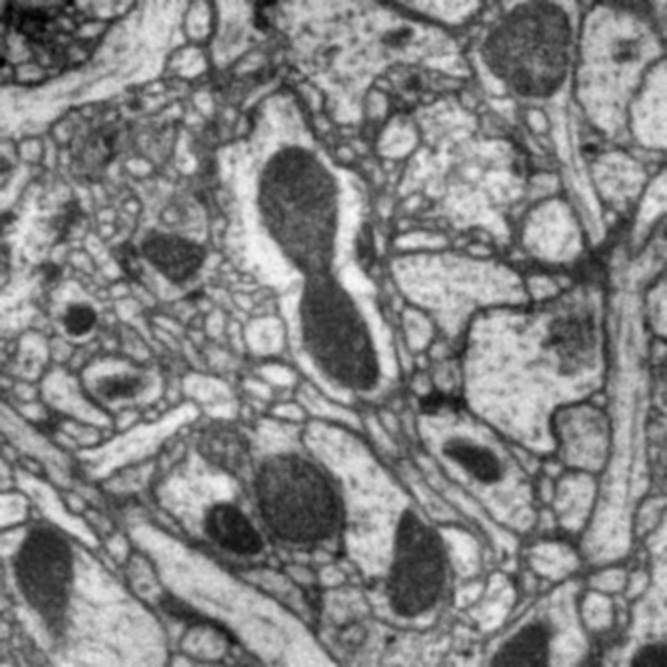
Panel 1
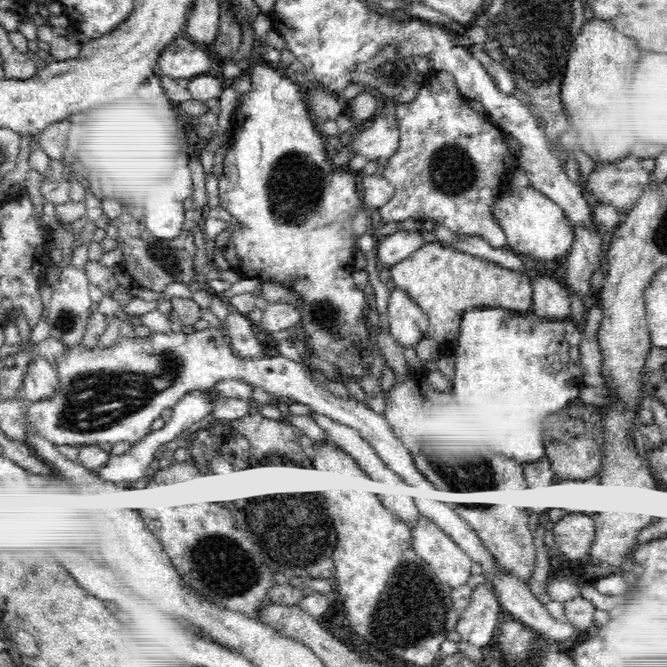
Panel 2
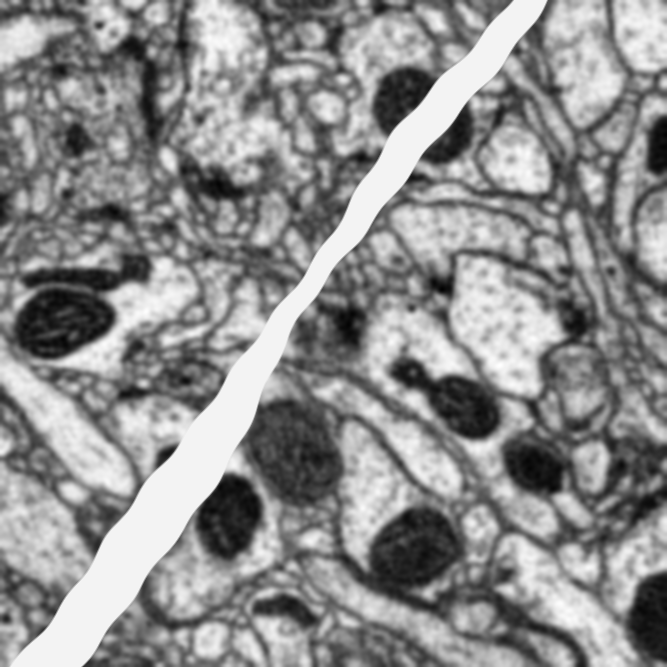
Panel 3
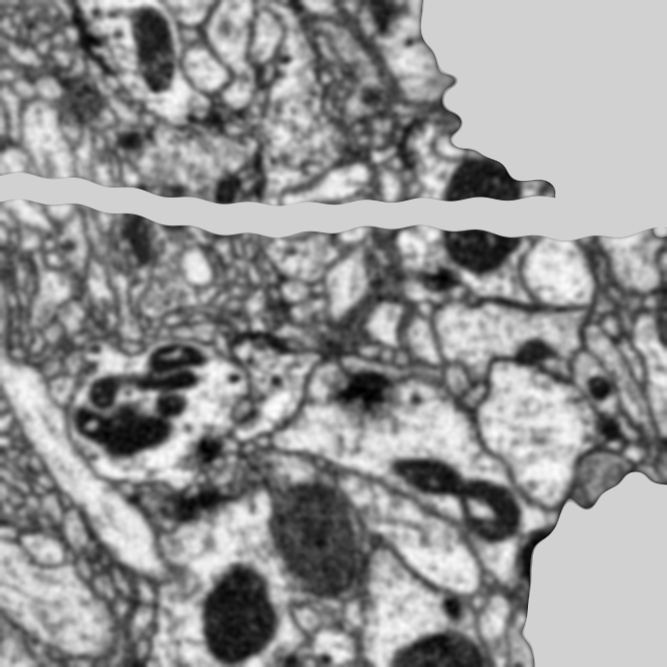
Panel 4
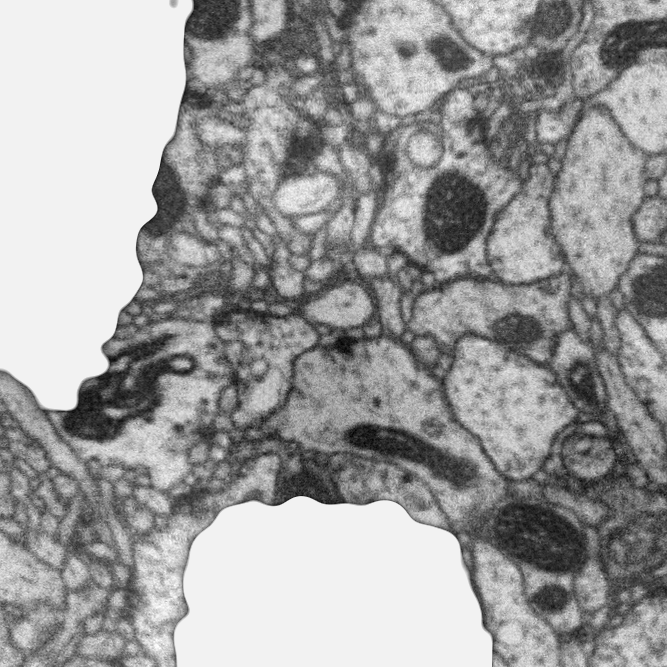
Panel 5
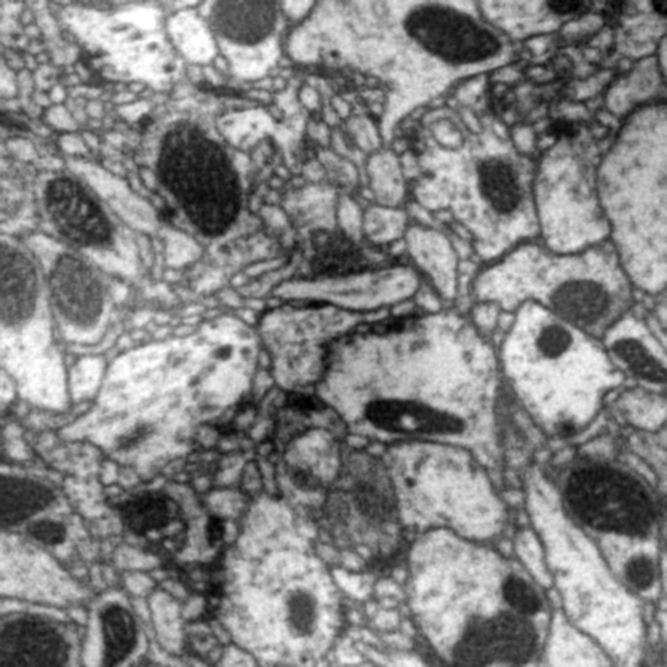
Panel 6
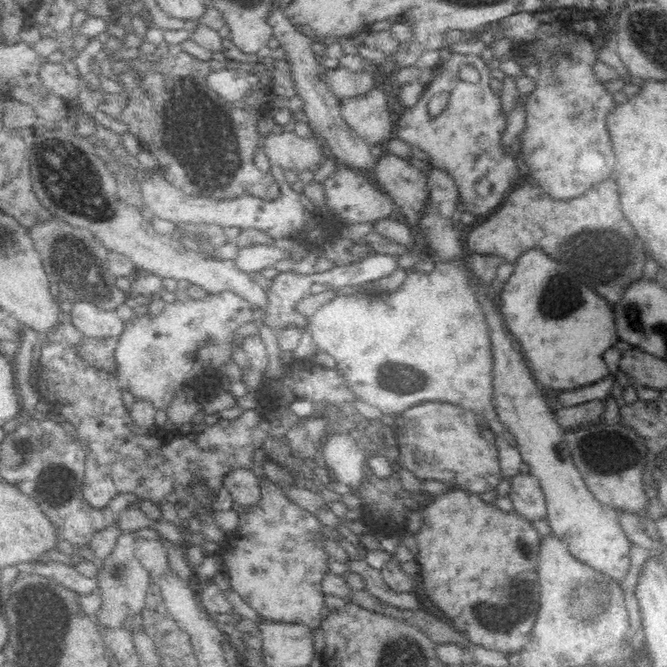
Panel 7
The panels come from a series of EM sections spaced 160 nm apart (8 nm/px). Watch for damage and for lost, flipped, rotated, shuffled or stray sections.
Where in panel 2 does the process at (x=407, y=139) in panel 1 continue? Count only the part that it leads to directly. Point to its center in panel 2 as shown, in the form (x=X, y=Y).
(x=381, y=140)

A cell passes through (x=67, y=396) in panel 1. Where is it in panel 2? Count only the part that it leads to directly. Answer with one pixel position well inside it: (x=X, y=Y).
(x=41, y=383)

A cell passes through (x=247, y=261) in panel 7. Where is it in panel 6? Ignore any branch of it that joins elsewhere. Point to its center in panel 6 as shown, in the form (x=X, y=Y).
(x=370, y=290)

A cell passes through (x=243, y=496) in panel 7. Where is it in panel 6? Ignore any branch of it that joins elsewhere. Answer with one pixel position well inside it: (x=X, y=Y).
(x=226, y=504)

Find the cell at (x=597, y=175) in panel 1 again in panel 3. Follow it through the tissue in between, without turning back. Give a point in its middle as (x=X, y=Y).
(x=612, y=136)

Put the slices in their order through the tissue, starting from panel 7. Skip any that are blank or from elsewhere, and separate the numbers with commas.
7, 6, 5, 4, 3, 2, 1

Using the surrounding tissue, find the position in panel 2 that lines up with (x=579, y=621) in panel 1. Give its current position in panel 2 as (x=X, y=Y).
(x=573, y=640)

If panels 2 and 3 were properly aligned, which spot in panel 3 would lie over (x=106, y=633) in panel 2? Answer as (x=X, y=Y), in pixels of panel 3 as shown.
(x=79, y=539)

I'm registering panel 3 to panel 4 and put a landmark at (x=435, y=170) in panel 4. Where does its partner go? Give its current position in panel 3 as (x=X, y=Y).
(x=356, y=75)

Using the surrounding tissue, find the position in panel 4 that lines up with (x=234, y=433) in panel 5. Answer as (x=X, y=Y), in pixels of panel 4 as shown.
(x=240, y=443)

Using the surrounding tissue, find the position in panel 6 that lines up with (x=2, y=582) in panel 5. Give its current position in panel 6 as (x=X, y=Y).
(x=74, y=598)

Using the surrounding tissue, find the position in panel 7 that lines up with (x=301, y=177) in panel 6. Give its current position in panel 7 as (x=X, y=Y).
(x=294, y=132)

